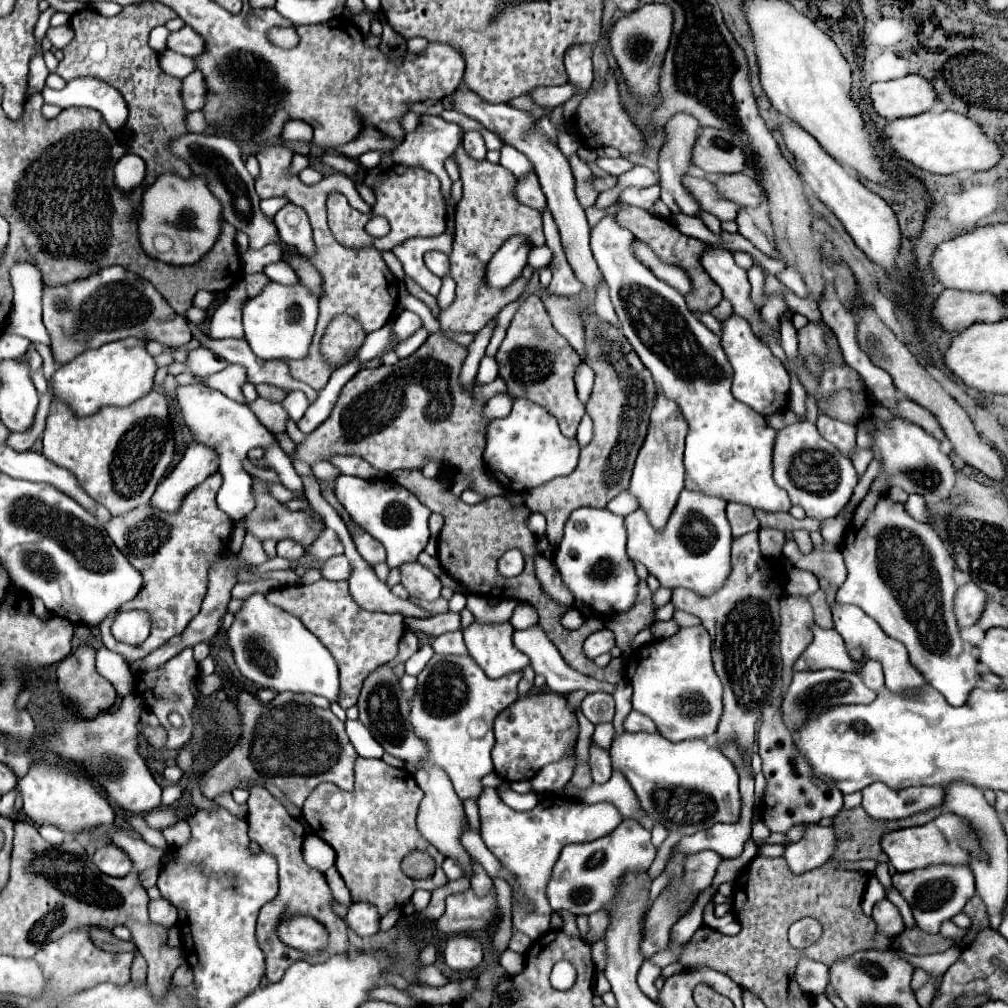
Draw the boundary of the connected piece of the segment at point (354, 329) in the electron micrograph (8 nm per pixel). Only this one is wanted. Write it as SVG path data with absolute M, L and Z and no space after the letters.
M339 314L327 326L327 332L321 338L319 350L329 366L339 368L347 364L349 356L363 346L367 332L363 332L361 324L347 314Z

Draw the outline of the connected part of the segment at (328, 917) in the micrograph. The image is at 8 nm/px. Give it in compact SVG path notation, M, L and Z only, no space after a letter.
M255 784L249 788L251 796L247 800L247 824L249 824L249 838L255 840L261 850L273 854L277 858L279 864L279 894L275 896L275 900L267 902L261 908L259 920L257 920L257 940L261 950L265 952L265 964L267 964L267 972L265 976L269 978L269 982L279 982L285 974L285 970L297 962L297 960L305 960L305 962L319 962L319 956L305 956L303 952L295 950L295 948L287 948L283 942L279 942L275 926L293 914L309 914L317 920L321 920L321 924L327 926L329 930L329 946L325 952L329 954L345 954L349 950L349 938L347 938L347 924L343 922L343 918L339 918L333 912L333 894L331 888L325 880L325 876L319 870L313 870L311 866L305 864L303 856L301 856L301 846L305 840L305 828L299 820L295 820L293 816L289 816L289 812L285 810L285 806L273 798L263 786Z

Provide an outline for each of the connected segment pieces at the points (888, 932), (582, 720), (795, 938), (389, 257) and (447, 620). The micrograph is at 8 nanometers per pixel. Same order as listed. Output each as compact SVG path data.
M887 898L879 900L873 906L873 920L877 924L877 930L883 932L889 938L893 938L893 936L897 936L905 930L905 924L901 920L901 914L899 914L897 906L891 904Z
M579 708L576 711L576 716L579 722L579 736L576 744L577 757L581 762L587 762L589 759L589 746L591 738L595 730L595 726L587 720Z
M803 918L789 928L789 942L796 949L804 949L822 935L823 928L815 918Z
M383 252L383 260L385 260L385 264L389 266L389 270L395 274L395 278L397 278L399 282L403 282L405 274L403 274L403 268L401 268L399 260L393 256L393 252Z
M445 612L427 619L405 617L404 622L410 630L427 636L439 636L451 630L461 630L461 616L457 612Z

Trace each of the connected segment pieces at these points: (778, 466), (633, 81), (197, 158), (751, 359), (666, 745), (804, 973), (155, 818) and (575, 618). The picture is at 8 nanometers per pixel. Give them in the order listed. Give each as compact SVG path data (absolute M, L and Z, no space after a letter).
M803 420L795 422L777 432L773 450L775 484L787 490L791 502L801 506L809 518L831 518L835 516L851 498L857 484L857 472L847 456L843 456L833 444L823 440L815 424Z
M643 4L635 12L623 16L609 32L611 52L625 76L625 82L641 98L641 102L651 100L659 90L659 72L669 46L673 30L673 12L665 4Z
M187 134L175 140L173 154L181 156L193 170L193 174L203 174L209 182L211 192L221 200L223 204L223 218L225 222L233 224L235 228L249 234L249 246L253 250L263 248L269 242L281 242L277 236L277 228L271 220L267 220L259 210L259 196L253 186L253 176L245 168L245 162L241 158L239 146L227 138L227 136L215 136L215 134Z
M733 312L729 318L721 320L721 346L733 366L733 396L761 416L785 412L789 404L789 374L781 360L775 358L771 350L751 332L751 324L747 324L743 316Z
M623 732L611 744L611 764L635 790L647 816L681 836L711 828L717 822L735 824L741 816L739 776L733 764L703 740L669 742L661 734Z
M803 958L803 960L799 960L799 966L797 966L797 982L811 996L819 996L819 994L823 994L825 986L829 984L829 968L825 964Z
M153 810L145 816L145 822L151 826L151 828L157 828L157 830L163 830L171 824L177 822L175 818L175 812L173 810Z
M577 608L567 610L567 614L563 614L563 618L561 618L561 624L563 624L567 630L577 630L583 622L585 622L585 618L583 618L583 614L581 614Z

